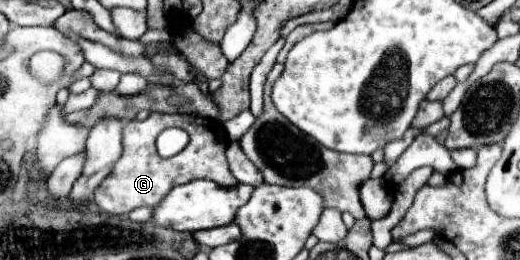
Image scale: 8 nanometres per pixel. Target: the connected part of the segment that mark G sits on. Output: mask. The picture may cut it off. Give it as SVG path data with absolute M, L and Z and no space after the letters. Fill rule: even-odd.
M150 112L150 116L142 122L136 122L136 120L126 122L122 144L124 144L124 152L120 160L114 164L112 172L102 180L102 184L94 192L94 202L102 212L118 216L118 214L128 214L138 206L154 208L174 186L196 178L214 180L218 186L224 186L224 188L238 184L238 180L228 170L228 162L224 154L228 146L226 136L220 132L220 128L214 122L200 118L198 114ZM170 126L178 126L186 130L190 134L190 142L180 154L166 160L156 154L156 136Z

